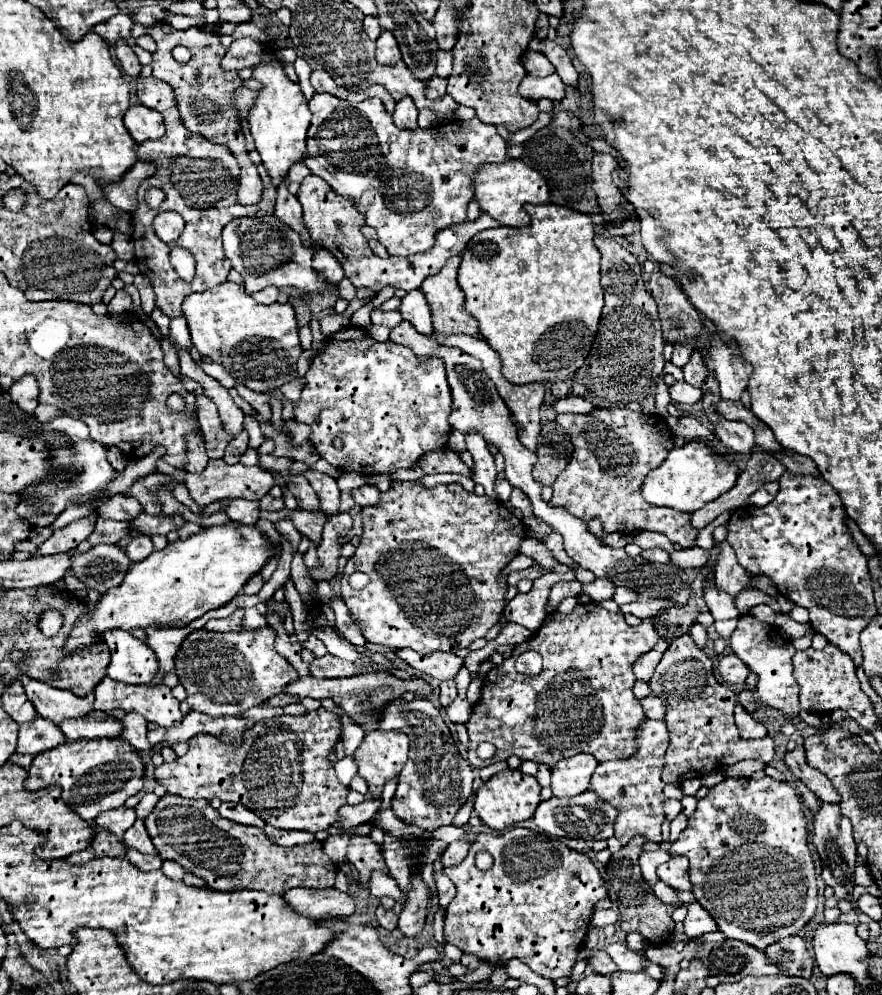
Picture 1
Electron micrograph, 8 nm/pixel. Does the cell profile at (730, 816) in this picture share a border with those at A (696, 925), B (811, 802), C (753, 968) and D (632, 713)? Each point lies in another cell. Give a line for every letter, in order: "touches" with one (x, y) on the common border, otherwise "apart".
A: touches (707, 912)
B: touches (798, 794)
C: touches (739, 940)
D: apart

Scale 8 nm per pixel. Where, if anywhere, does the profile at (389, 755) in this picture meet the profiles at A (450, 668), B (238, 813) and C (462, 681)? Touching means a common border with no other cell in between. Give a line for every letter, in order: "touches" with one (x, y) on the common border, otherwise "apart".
A: apart
B: apart
C: apart

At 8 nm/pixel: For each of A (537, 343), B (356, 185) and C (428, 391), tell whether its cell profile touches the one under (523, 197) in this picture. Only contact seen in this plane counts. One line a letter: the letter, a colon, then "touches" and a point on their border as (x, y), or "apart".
A: touches (527, 214)
B: touches (478, 170)
C: apart

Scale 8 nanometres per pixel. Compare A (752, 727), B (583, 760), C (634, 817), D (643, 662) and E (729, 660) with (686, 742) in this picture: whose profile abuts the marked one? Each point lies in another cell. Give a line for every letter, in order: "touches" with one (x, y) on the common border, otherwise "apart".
A: touches (739, 731)
B: apart
C: touches (665, 751)
D: touches (659, 661)
E: touches (719, 678)

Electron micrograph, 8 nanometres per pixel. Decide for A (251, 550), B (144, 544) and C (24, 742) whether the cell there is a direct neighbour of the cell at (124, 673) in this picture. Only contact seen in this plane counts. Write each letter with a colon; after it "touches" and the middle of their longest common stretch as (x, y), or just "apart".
A: touches (113, 629)
B: apart
C: apart

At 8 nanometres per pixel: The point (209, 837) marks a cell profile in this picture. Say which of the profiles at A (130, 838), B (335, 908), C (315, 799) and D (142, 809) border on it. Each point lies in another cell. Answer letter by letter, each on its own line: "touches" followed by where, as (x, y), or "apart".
A: touches (149, 837)
B: touches (306, 887)
C: touches (189, 797)
D: touches (151, 809)

